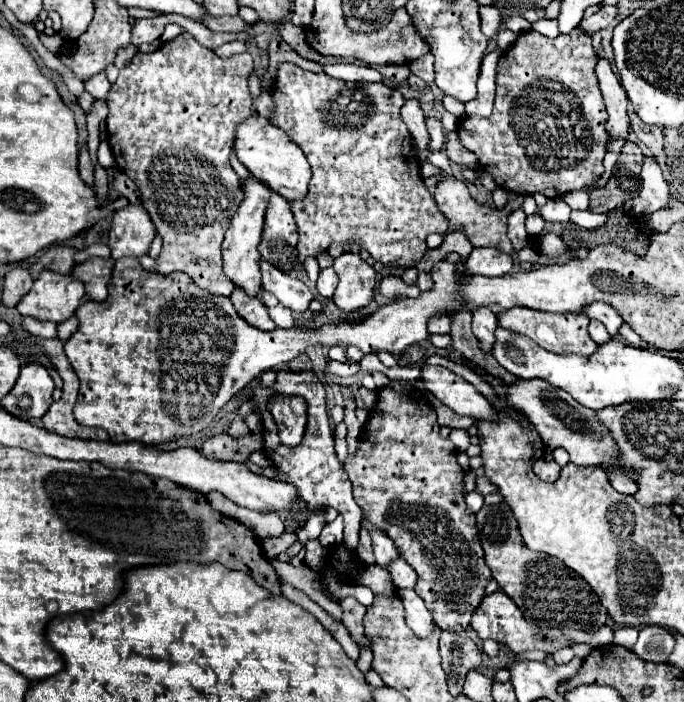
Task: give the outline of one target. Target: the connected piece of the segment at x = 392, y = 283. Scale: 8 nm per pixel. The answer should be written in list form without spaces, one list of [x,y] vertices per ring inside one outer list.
[[[385,276],[381,280],[381,284],[379,284],[379,292],[381,292],[381,296],[387,296],[387,298],[397,298],[397,296],[411,296],[411,298],[415,298],[415,296],[421,294],[417,286],[405,286],[395,276]]]

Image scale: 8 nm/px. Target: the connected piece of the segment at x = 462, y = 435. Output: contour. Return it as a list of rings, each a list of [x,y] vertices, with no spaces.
[[[451,430],[449,438],[453,440],[453,444],[457,446],[459,452],[465,452],[469,448],[469,434],[465,430]]]

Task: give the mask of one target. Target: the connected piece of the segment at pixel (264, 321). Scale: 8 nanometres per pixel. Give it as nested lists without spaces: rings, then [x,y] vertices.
[[[235,288],[231,294],[231,302],[235,304],[237,314],[247,320],[247,324],[259,330],[275,330],[275,322],[271,322],[269,312],[259,298],[251,298],[241,288]]]

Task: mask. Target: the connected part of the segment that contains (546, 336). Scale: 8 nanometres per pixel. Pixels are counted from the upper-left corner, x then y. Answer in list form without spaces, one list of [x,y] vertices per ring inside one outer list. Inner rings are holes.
[[[513,308],[507,310],[503,314],[497,316],[499,318],[499,326],[513,330],[517,334],[529,336],[533,342],[537,342],[539,346],[543,346],[549,352],[557,352],[557,354],[581,354],[581,356],[589,356],[597,350],[597,342],[593,342],[589,338],[587,326],[589,326],[589,318],[585,314],[577,314],[577,312],[569,312],[569,314],[549,314],[549,312],[537,312],[531,308]]]

